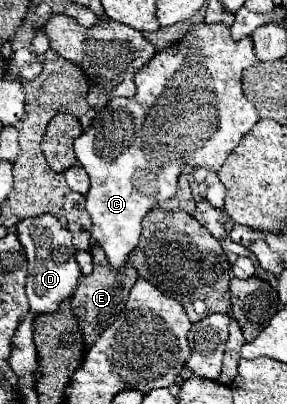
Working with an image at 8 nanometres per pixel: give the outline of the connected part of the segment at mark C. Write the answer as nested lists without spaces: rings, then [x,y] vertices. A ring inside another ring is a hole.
[[[196,22],[190,24],[184,38],[158,50],[154,58],[142,66],[136,76],[136,94],[132,98],[114,98],[108,102],[92,126],[82,132],[74,140],[74,154],[82,168],[90,176],[90,190],[86,194],[86,210],[92,216],[92,238],[98,242],[112,268],[124,268],[128,254],[136,248],[140,238],[140,222],[148,214],[148,210],[176,194],[176,182],[180,172],[188,168],[204,166],[210,170],[208,184],[208,202],[214,208],[224,208],[224,184],[218,180],[216,170],[222,166],[226,156],[234,150],[234,146],[248,134],[248,130],[260,120],[252,102],[242,94],[242,74],[256,64],[256,56],[252,52],[252,38],[232,40],[230,28],[224,24],[206,24]]]

